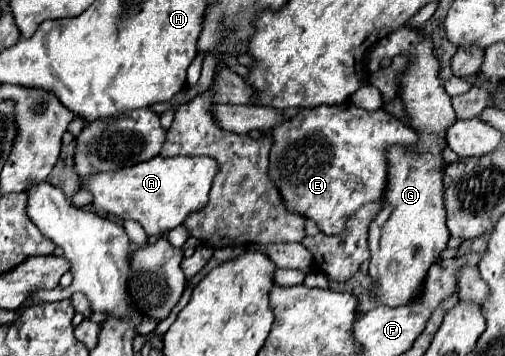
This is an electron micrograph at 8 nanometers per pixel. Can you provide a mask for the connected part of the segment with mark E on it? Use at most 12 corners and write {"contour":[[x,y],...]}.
{"contour":[[304,108],[274,128],[288,208],[342,234],[382,200],[386,150],[418,134],[386,110]]}

